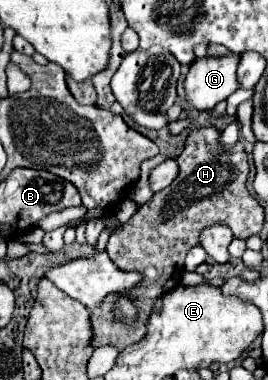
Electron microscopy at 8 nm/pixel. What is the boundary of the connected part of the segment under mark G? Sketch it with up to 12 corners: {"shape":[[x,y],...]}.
{"shape":[[238,54],[200,58],[184,80],[188,102],[212,110],[238,90]]}

